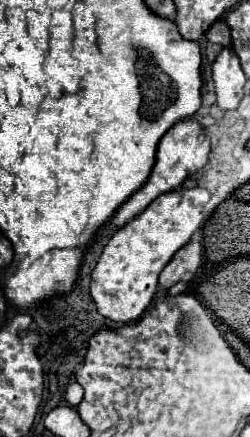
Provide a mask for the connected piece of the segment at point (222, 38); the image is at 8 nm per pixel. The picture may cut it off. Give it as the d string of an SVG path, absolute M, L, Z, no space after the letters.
M217 20L207 32L205 38L213 44L221 44L221 46L229 46L231 44L231 34L229 34L229 26L221 20Z

